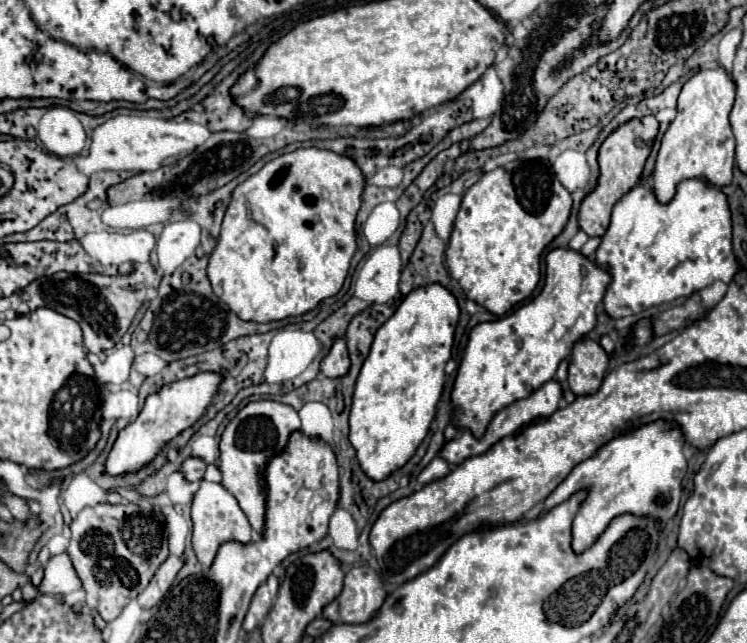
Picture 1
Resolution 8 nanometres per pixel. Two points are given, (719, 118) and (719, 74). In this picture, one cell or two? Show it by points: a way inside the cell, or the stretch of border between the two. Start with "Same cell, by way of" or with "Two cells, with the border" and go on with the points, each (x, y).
Same cell, by way of (721, 119), (723, 106)

